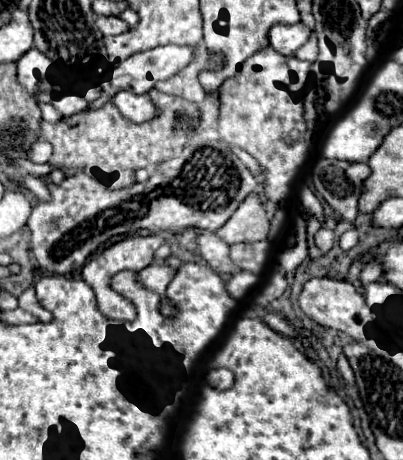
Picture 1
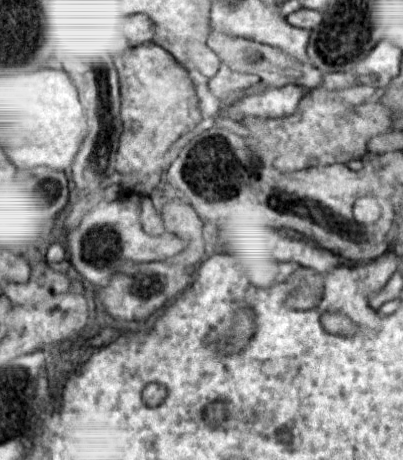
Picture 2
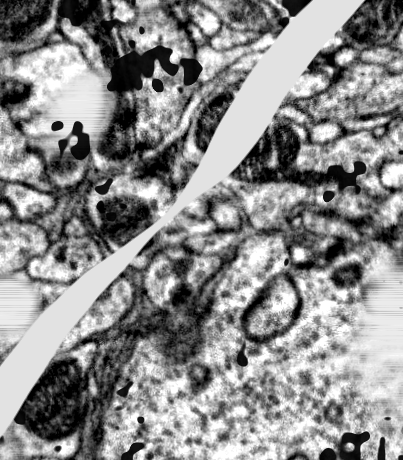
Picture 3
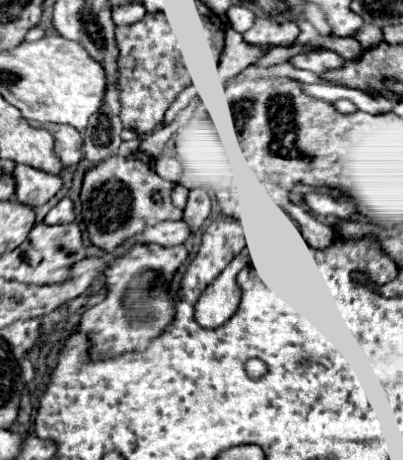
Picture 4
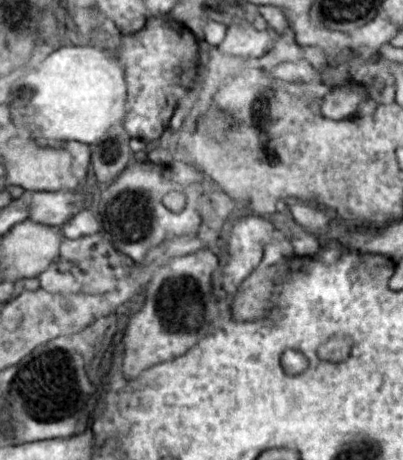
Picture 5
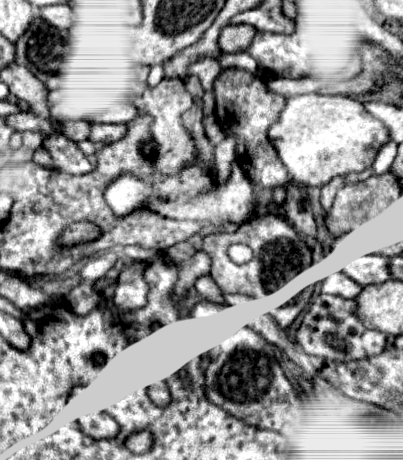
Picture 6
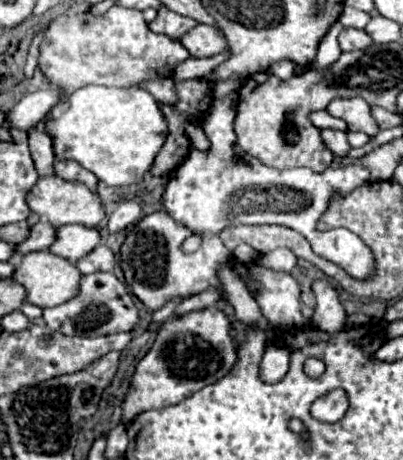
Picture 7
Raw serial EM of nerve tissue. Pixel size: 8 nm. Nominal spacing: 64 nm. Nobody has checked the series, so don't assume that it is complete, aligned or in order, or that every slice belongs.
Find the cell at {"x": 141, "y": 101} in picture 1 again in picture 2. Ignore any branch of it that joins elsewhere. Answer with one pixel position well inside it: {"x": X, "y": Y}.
{"x": 278, "y": 103}

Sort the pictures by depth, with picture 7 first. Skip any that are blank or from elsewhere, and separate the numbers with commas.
7, 6, 5, 4, 3, 2, 1

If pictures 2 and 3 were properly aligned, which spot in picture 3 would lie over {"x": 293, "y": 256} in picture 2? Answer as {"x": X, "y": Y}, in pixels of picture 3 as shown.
{"x": 328, "y": 230}

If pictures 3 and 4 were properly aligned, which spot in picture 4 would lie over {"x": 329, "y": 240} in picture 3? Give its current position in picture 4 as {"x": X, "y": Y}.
{"x": 331, "y": 218}

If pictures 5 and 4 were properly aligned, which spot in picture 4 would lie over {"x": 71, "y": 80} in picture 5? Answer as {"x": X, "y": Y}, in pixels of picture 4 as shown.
{"x": 57, "y": 68}

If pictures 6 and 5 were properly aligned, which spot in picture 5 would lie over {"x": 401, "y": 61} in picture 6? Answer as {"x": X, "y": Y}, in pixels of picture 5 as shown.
{"x": 10, "y": 9}

